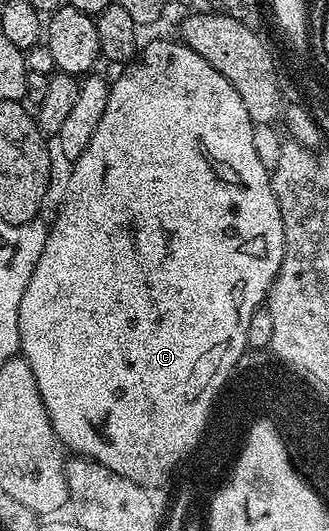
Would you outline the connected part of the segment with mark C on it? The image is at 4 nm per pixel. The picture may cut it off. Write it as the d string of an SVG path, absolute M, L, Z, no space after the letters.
M153 39L149 44L140 48L135 61L130 62L124 68L125 71L117 80L112 80L107 97L107 109L103 109L103 117L99 121L99 129L95 129L95 137L91 137L91 145L83 149L83 153L72 164L73 172L69 175L69 184L65 187L65 204L57 211L57 220L53 227L48 228L49 236L43 245L43 253L39 257L39 265L35 265L35 273L31 273L31 281L27 281L27 289L23 293L23 301L19 301L19 337L21 338L20 354L29 362L35 373L35 381L41 386L43 405L49 411L51 425L57 428L57 436L70 452L80 453L82 456L95 459L98 463L113 468L115 473L128 475L131 481L151 480L166 470L167 465L173 461L173 455L180 455L183 449L189 448L189 439L197 439L197 423L205 416L205 399L212 398L213 391L219 389L221 375L226 376L230 367L237 364L243 349L249 347L247 341L247 325L249 315L255 313L258 307L266 302L269 286L273 283L273 277L279 273L281 258L285 252L285 234L283 233L283 217L279 213L279 201L275 201L273 181L270 168L265 167L261 155L257 152L257 139L253 136L255 124L253 118L247 113L243 105L243 97L235 93L231 81L219 73L195 49L191 49L183 41L173 39Z

